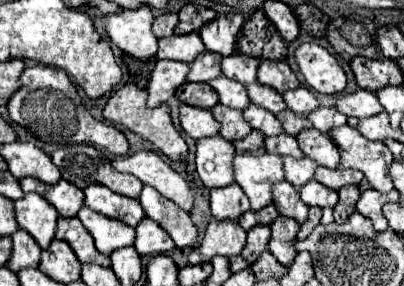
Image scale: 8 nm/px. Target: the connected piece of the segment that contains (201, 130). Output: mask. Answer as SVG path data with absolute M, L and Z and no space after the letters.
M181 104L181 118L179 120L181 120L183 130L195 140L215 136L219 132L219 122L213 118L211 110Z

